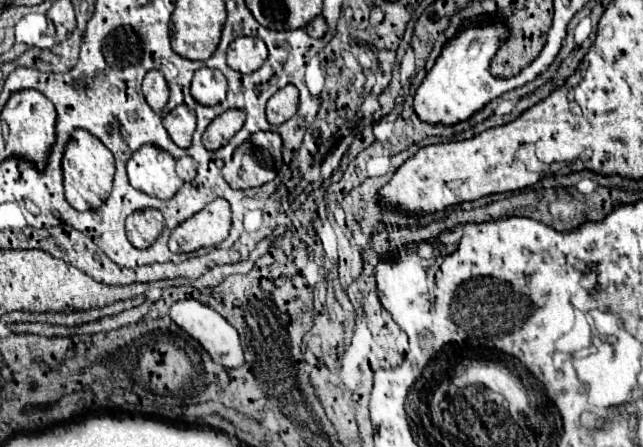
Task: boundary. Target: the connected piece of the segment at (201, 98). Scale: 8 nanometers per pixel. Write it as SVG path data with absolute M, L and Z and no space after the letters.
M202 67L194 73L192 79L192 97L200 105L218 105L226 99L226 77L218 69Z

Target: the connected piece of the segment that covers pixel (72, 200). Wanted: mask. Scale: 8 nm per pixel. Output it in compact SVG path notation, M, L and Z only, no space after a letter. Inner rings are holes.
M74 129L70 135L70 141L66 145L64 157L62 157L62 171L64 171L64 195L66 201L78 209L88 211L94 207L100 207L106 197L112 191L112 179L114 179L114 157L104 147L104 143L88 133L86 129Z

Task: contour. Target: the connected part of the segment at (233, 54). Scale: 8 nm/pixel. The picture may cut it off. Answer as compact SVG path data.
M238 37L228 47L228 65L240 73L252 73L264 65L268 49L258 37Z

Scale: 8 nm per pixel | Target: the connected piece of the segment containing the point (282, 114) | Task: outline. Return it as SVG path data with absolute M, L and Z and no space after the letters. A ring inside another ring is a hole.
M286 85L276 91L266 105L266 117L270 125L280 125L288 121L298 111L298 89L294 85Z

